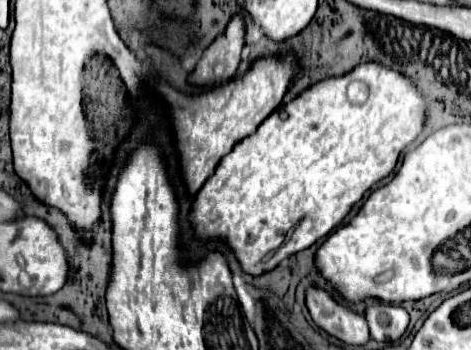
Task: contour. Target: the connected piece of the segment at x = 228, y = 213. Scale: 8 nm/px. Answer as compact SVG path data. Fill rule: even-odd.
M362 63L348 75L316 83L272 111L254 135L242 139L242 143L222 157L212 177L208 177L198 191L188 213L194 237L200 241L222 239L232 249L242 271L252 277L272 271L286 257L326 237L348 215L352 205L396 167L398 153L412 143L424 127L424 111L426 101L414 83L380 63ZM352 81L362 81L368 87L364 103L348 101L346 89Z

